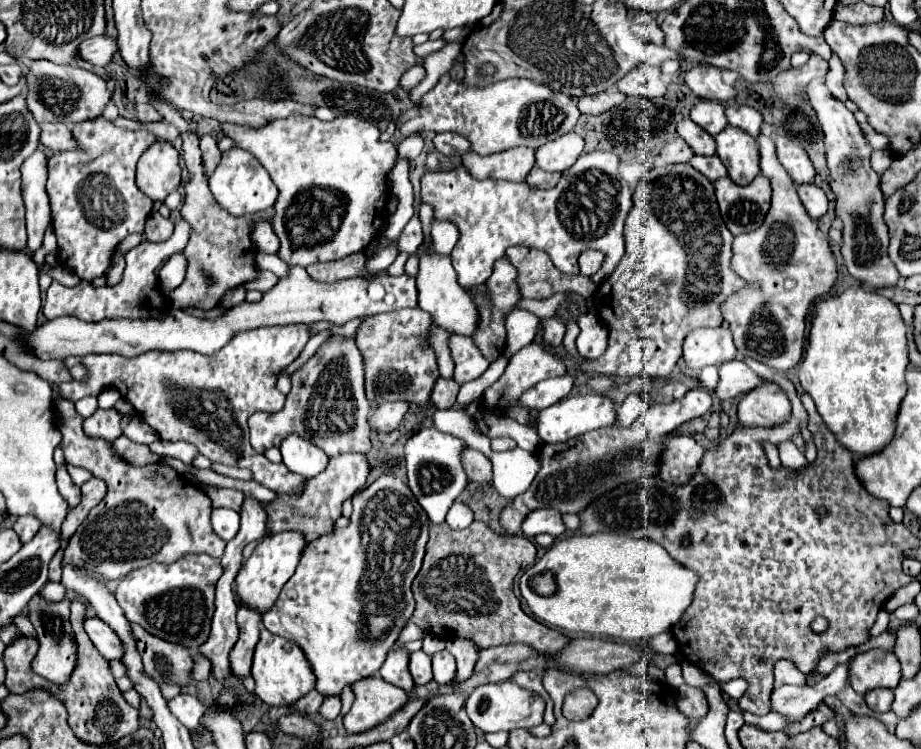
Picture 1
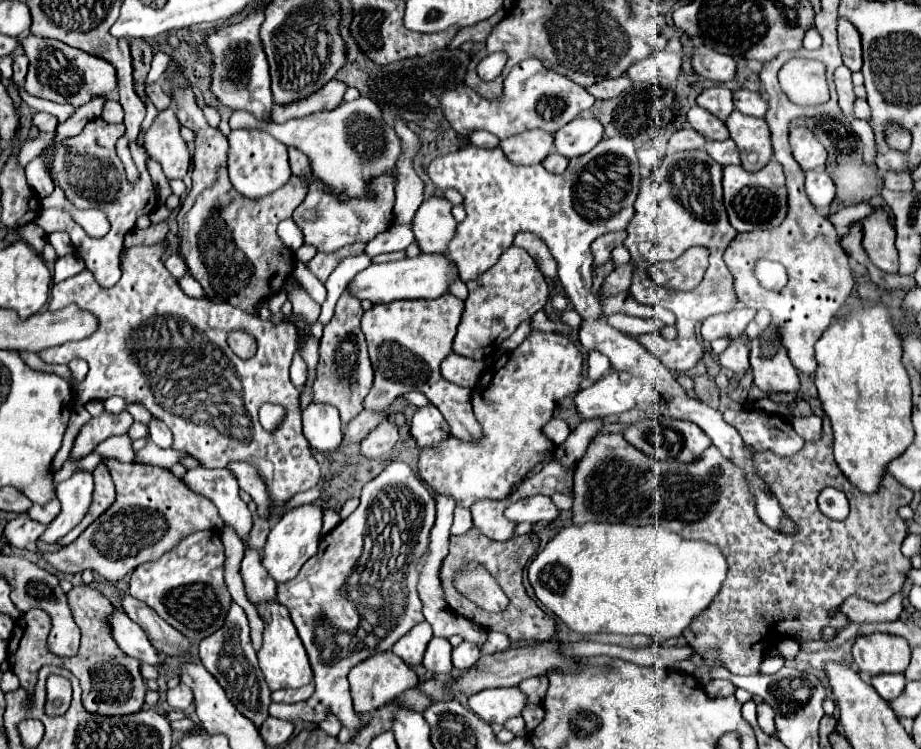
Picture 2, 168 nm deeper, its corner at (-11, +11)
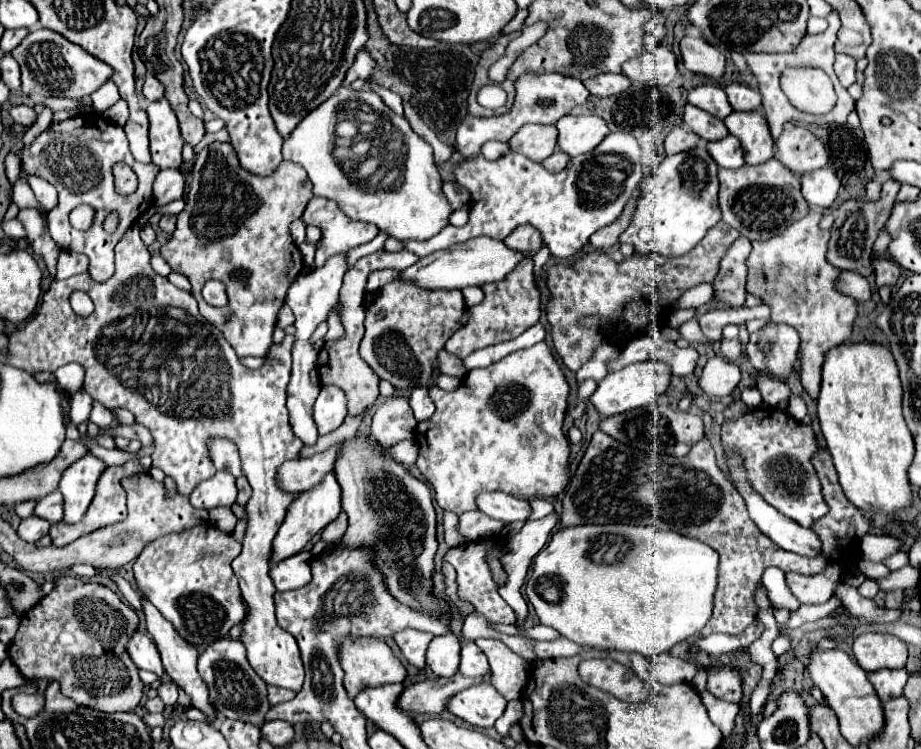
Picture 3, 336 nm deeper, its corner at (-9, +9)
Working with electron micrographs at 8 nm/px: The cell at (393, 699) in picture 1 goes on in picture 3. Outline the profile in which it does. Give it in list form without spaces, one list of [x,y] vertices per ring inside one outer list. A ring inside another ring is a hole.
[[[365,637],[365,639],[357,639],[353,643],[345,643],[345,645],[341,645],[339,657],[341,657],[341,667],[345,671],[345,689],[351,699],[355,699],[357,693],[361,693],[361,689],[365,689],[365,687],[377,687],[377,685],[385,685],[385,683],[403,683],[407,677],[405,667],[393,655],[391,647],[383,639]]]

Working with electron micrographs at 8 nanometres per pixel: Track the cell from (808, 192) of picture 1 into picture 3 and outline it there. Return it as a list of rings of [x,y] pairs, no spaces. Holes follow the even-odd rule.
[[[827,167],[801,175],[801,193],[811,207],[821,207],[821,209],[831,207],[839,189],[841,189],[841,181]]]

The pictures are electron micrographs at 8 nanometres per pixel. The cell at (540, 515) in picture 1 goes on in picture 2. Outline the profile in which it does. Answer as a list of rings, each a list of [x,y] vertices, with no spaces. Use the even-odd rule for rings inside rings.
[[[535,495],[535,497],[525,497],[525,499],[519,499],[519,501],[511,503],[505,509],[505,517],[511,519],[513,523],[555,521],[559,517],[559,509],[551,503],[549,497]]]

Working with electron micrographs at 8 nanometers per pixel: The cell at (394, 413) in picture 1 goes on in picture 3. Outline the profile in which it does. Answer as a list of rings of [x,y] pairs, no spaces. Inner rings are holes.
[[[341,443],[331,445],[323,453],[317,453],[307,459],[285,461],[279,469],[277,481],[287,491],[307,491],[323,481],[327,473],[333,473],[333,465],[341,453]]]

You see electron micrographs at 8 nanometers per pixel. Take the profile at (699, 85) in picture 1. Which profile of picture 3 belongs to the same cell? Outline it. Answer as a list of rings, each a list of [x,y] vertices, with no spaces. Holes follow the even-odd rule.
[[[683,37],[681,41],[681,57],[683,63],[689,71],[711,77],[711,79],[721,79],[725,73],[725,55],[709,45],[703,37]]]

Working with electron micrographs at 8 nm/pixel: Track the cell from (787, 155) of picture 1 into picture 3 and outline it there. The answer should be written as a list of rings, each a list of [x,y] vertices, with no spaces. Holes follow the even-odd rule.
[[[787,125],[779,141],[779,161],[795,175],[803,175],[827,165],[827,151],[823,143],[805,127]]]

